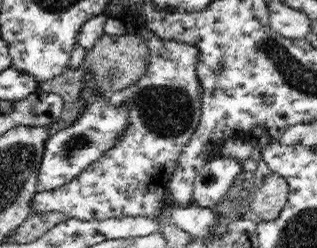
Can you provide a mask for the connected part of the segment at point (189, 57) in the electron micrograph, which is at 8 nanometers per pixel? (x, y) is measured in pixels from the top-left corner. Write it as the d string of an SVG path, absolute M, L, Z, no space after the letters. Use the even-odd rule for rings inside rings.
M139 24L134 34L147 44L151 59L143 76L123 89L122 104L129 111L129 126L112 149L106 150L99 160L65 186L35 193L31 202L32 214L59 211L67 214L67 218L92 221L153 217L166 208L162 200L169 192L169 176L202 114L201 85L196 67L199 54L195 46L162 40L147 29L147 24ZM166 50L169 56L162 55Z

